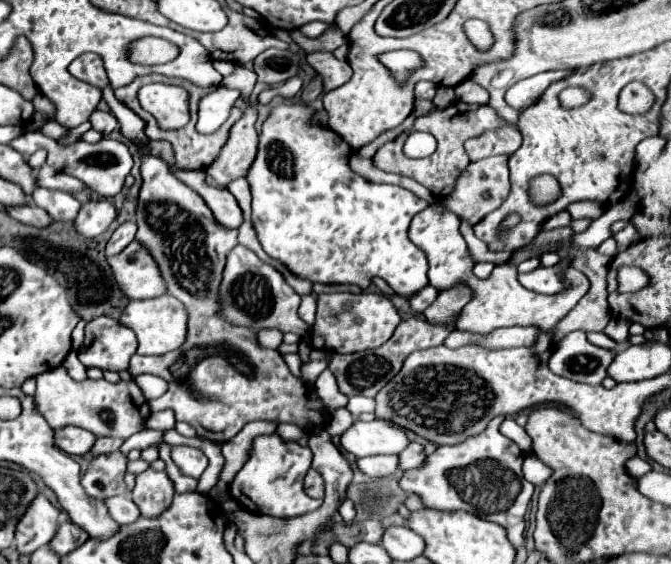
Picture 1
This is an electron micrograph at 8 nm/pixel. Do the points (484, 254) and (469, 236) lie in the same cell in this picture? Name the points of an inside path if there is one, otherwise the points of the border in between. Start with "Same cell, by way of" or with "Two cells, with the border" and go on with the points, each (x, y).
Same cell, by way of (476, 246)

